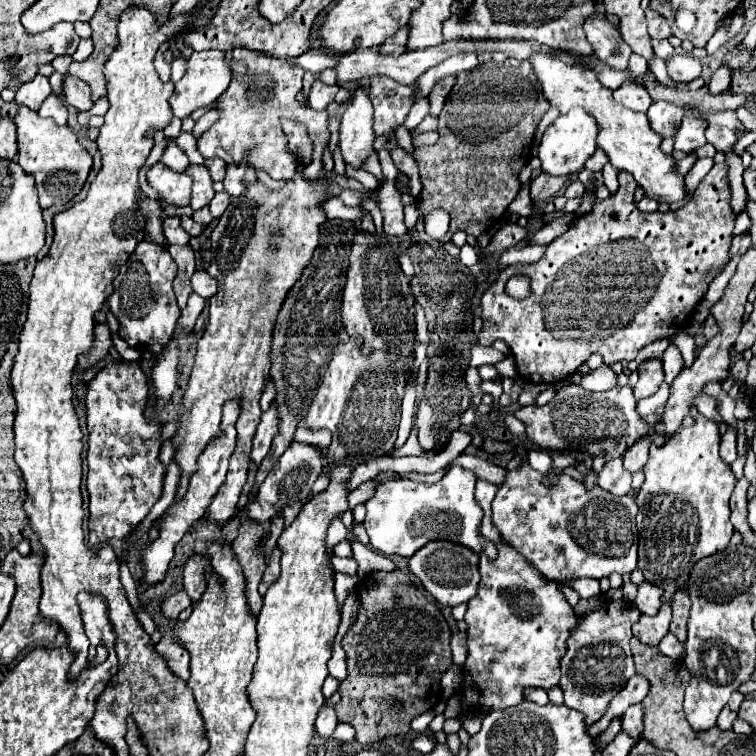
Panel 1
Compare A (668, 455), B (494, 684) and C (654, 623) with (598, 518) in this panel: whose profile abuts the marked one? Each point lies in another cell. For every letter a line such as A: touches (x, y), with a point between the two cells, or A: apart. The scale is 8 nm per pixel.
A: touches (637, 532)
B: touches (514, 548)
C: apart

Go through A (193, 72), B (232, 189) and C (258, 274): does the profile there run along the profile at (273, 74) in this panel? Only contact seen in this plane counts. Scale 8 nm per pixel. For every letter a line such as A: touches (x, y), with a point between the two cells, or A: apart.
A: touches (224, 90)
B: touches (241, 163)
C: touches (305, 176)

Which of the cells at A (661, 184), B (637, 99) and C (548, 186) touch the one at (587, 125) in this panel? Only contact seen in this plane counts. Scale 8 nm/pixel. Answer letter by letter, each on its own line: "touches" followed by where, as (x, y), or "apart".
A: touches (590, 115)
B: apart
C: touches (554, 175)

